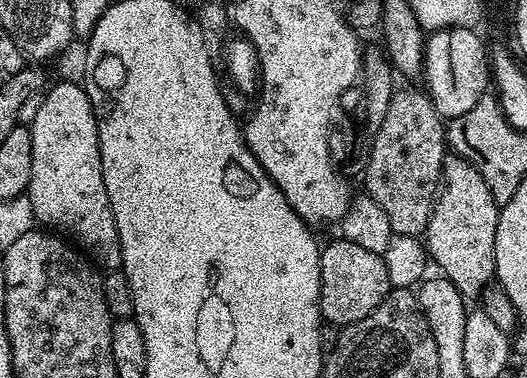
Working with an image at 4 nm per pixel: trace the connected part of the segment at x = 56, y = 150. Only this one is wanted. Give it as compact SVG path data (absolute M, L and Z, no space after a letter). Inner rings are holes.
M78 81L53 86L44 93L41 108L29 126L33 140L33 172L25 197L33 204L40 227L70 240L84 251L91 250L89 258L96 267L107 272L120 269L123 264L121 240L105 192L99 125L91 101Z

